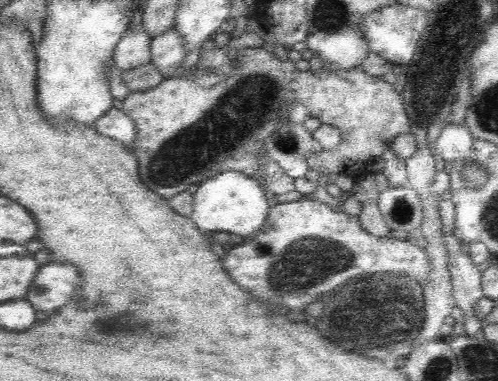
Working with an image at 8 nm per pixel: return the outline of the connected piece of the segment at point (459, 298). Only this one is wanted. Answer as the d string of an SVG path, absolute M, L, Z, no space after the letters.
M444 234L448 248L448 269L452 279L453 297L455 306L463 310L465 320L463 325L463 335L474 336L482 331L482 320L475 314L475 304L481 298L481 274L477 266L472 263L470 257L461 251L462 244L454 234Z

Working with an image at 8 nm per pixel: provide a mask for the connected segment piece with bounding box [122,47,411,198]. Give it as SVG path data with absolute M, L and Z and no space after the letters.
M245 47L237 50L235 54L236 66L234 68L232 67L230 76L228 76L226 80L220 80L220 83L211 85L206 82L196 82L196 79L192 77L191 73L182 77L174 75L171 77L164 77L156 88L150 88L147 92L132 92L128 98L124 100L122 110L124 110L124 112L126 112L126 114L134 121L136 127L132 150L138 159L138 164L140 164L140 176L142 176L142 182L144 182L144 184L174 184L174 176L176 176L176 180L182 180L182 186L148 186L150 190L162 194L164 198L172 198L179 192L184 192L184 190L188 189L190 184L202 182L202 180L206 180L206 178L210 178L210 176L216 176L218 172L226 172L226 170L236 170L236 172L242 172L242 174L246 174L246 176L250 176L250 178L256 180L256 182L262 182L262 180L264 180L264 174L262 174L262 170L258 170L258 154L260 154L258 150L264 150L264 153L266 153L265 148L263 148L264 141L275 131L278 121L286 115L288 104L290 104L290 102L304 104L304 106L308 108L309 115L319 118L321 123L338 127L341 131L340 142L342 142L342 146L338 146L338 156L318 156L318 158L314 158L314 168L310 169L316 170L316 172L319 173L343 173L352 176L352 174L358 173L358 169L374 167L375 160L378 157L381 157L386 150L390 149L390 144L396 136L400 133L410 131L411 122L409 116L406 114L405 107L403 106L403 99L400 97L401 93L396 92L390 82L384 81L379 76L368 75L368 73L366 73L360 66L349 69L326 69L326 67L322 67L315 72L310 71L310 69L300 71L296 67L294 61L290 59L281 60L276 53L269 52L263 47Z

